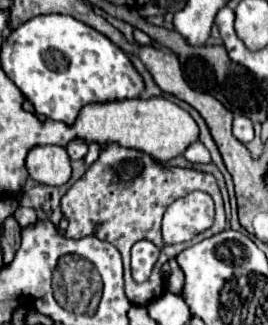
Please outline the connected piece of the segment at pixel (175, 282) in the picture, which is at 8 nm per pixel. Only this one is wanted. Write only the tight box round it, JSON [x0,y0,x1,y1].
[168,259,182,295]

